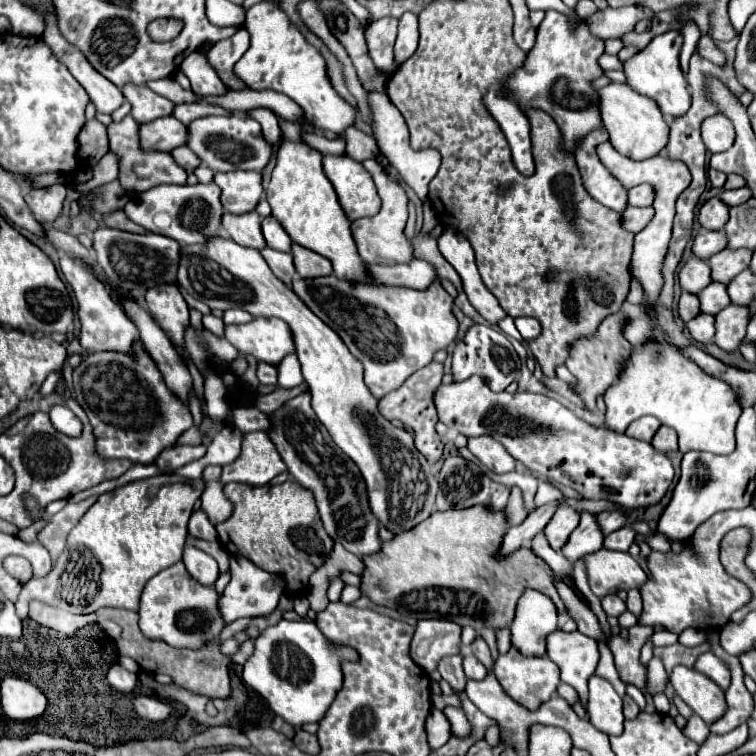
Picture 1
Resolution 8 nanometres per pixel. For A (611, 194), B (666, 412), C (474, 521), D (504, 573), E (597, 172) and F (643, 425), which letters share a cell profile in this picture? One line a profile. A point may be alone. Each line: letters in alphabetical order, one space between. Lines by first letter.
A E
B
C D
F

